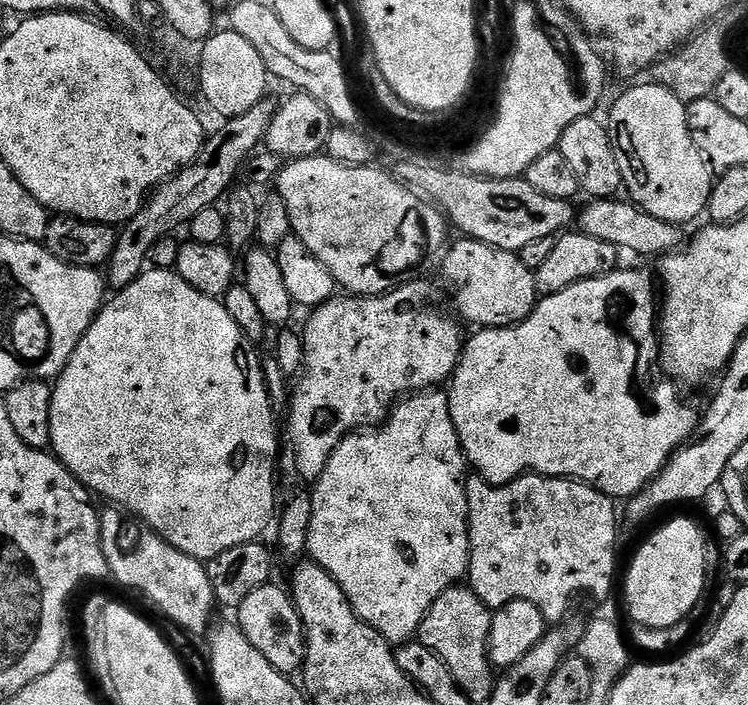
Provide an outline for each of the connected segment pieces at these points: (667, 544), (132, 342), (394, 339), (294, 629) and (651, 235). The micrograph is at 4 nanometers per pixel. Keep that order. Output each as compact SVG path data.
M672 520L669 524L664 524L640 549L636 552L636 557L632 560L632 565L628 568L628 577L624 580L624 600L628 603L628 612L632 615L633 625L641 624L647 628L672 628L678 622L689 619L693 615L696 603L704 596L704 583L708 580L708 544L704 541L704 532L692 520Z
M153 267L151 270L141 272L140 277L134 282L130 282L130 286L119 289L115 293L116 297L109 299L104 307L100 309L100 313L92 319L92 325L86 330L86 334L78 342L78 346L74 350L74 354L70 354L70 362L66 362L64 369L60 371L59 376L54 381L52 389L52 405L50 406L50 438L52 439L50 448L56 459L61 460L68 469L70 474L74 474L74 478L78 478L78 482L82 482L89 493L101 496L102 499L108 500L109 505L115 506L125 513L131 514L140 523L145 524L148 528L152 528L164 539L167 544L174 546L178 550L182 550L182 554L186 554L190 558L201 562L207 562L218 558L218 554L222 554L222 550L231 550L234 546L242 546L251 540L260 540L263 532L269 528L274 520L274 513L278 508L278 500L276 504L276 459L280 456L280 444L282 448L282 440L276 437L276 424L278 417L273 414L271 408L271 399L268 397L267 383L264 381L263 366L261 364L261 353L256 353L257 345L253 341L246 338L246 334L242 334L242 330L238 326L238 322L234 322L234 318L230 318L230 314L224 309L223 303L217 297L207 296L198 290L194 290L194 286L190 286L186 281L177 276L175 271L167 268Z
M415 280L401 283L397 292L392 290L382 296L348 294L343 297L345 300L333 298L309 315L312 317L308 325L302 328L304 371L295 381L296 389L295 386L291 389L291 403L286 415L286 444L292 447L292 460L302 479L315 482L322 470L326 470L330 454L334 454L344 438L354 432L371 430L383 424L397 398L427 392L451 381L466 343L465 333L460 333L461 321L455 315L447 316L436 308L429 312L416 312L416 303L427 294L428 288L422 281Z
M269 582L262 586L262 590L254 590L246 602L242 602L238 609L238 623L246 638L250 638L250 646L274 666L274 670L285 674L299 673L304 666L308 640L304 637L304 623L300 611L292 601L291 595L280 588L275 588L275 583Z
M589 199L589 204L578 212L579 231L586 233L590 238L602 238L602 242L610 242L617 250L624 251L625 248L626 251L637 252L640 256L656 256L655 258L663 258L669 252L677 251L685 243L685 229L681 225L654 218L654 214L636 207L627 199L620 199Z

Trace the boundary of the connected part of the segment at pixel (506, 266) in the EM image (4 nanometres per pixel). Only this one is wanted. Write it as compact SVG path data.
M460 238L454 244L447 249L442 265L461 321L469 320L476 324L472 326L480 328L509 328L521 324L536 309L536 273L522 263L517 253L492 248L471 238Z

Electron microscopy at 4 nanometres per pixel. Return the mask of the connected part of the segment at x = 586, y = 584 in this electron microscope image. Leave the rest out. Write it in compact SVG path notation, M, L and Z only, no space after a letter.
M529 474L520 476L508 484L487 484L480 476L473 475L468 481L468 533L470 534L470 558L468 559L467 587L472 589L489 610L506 606L515 600L534 602L544 615L549 625L556 626L569 619L568 611L572 608L572 599L579 592L593 592L596 596L604 596L612 588L612 579L616 576L616 508L611 496L602 494L589 484L581 484L579 480L565 480L562 476L538 476Z

